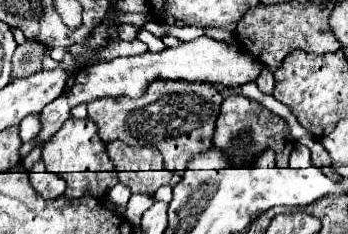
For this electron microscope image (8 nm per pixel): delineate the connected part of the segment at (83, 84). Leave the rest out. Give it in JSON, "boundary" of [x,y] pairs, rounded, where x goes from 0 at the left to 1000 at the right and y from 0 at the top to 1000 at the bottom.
{"boundary":[[[569,158],[557,175],[517,184],[511,201],[483,201],[454,226],[420,218],[391,244],[333,244],[322,261],[287,261],[264,286],[236,295],[213,329],[213,363],[201,372],[201,389],[178,397],[178,415],[167,415],[161,432],[149,432],[144,449],[132,449],[115,474],[121,551],[109,560],[109,577],[92,603],[63,611],[55,641],[60,675],[72,675],[103,620],[138,611],[155,585],[155,568],[184,534],[184,517],[201,509],[201,474],[236,440],[259,440],[259,432],[276,432],[293,415],[345,415],[345,406],[385,423],[385,415],[414,406],[425,363],[448,338],[632,355],[649,380],[678,380],[678,372],[695,372],[718,346],[736,346],[736,329],[759,295],[759,269],[741,244],[724,244],[718,226],[701,226],[695,209],[678,209],[678,201],[690,201],[678,175],[667,192],[655,192],[655,184],[615,175],[603,158]]]}

